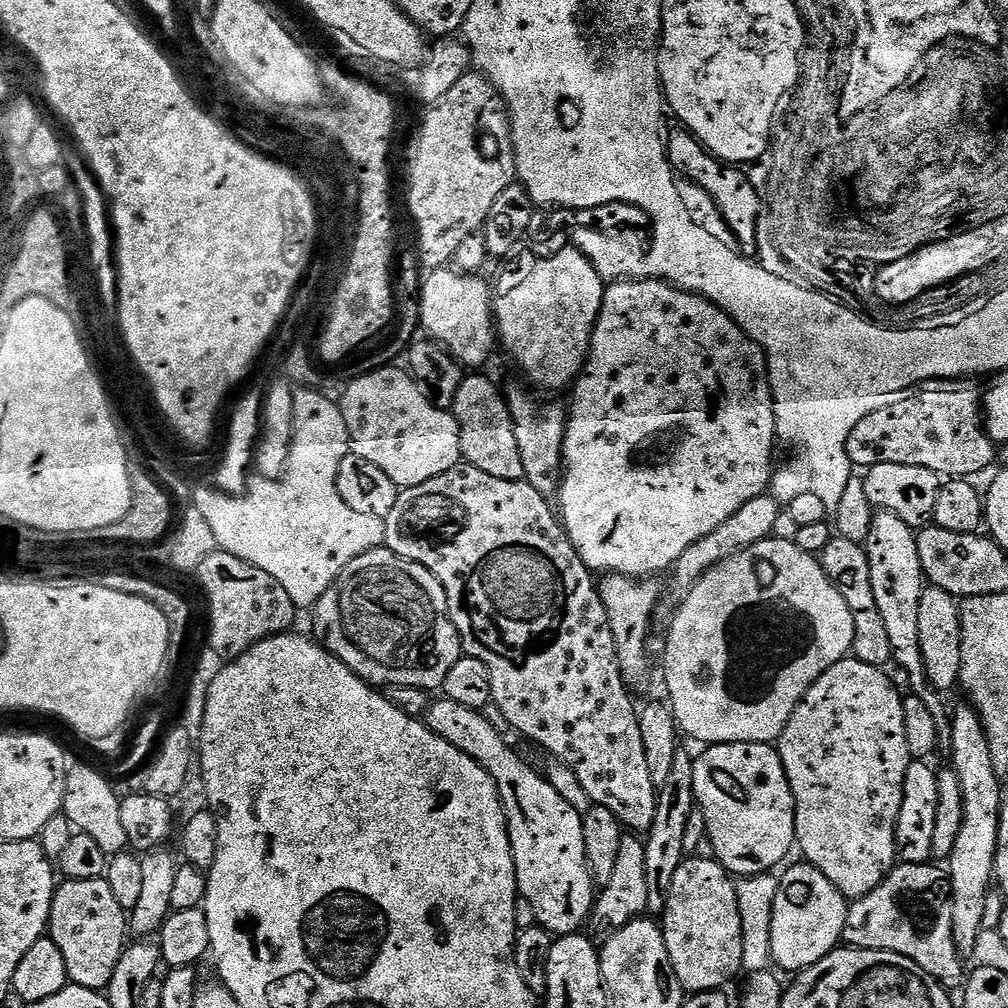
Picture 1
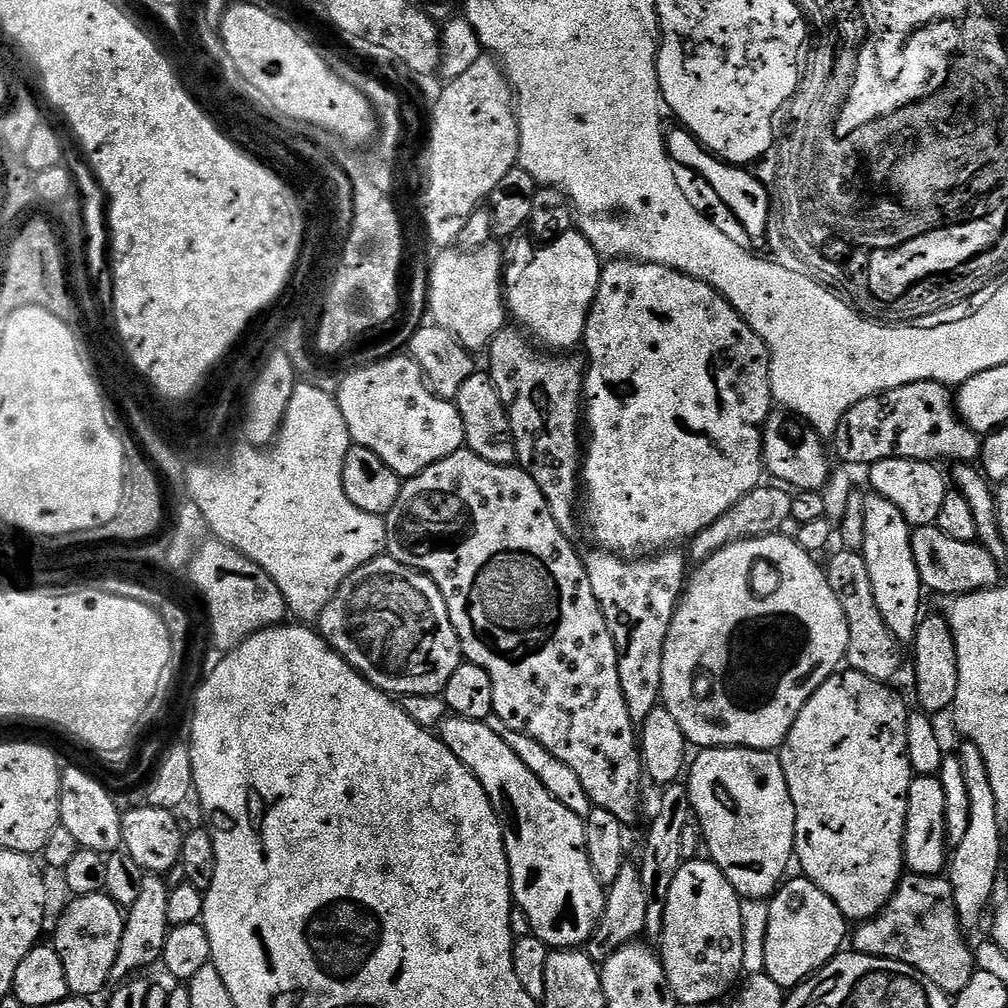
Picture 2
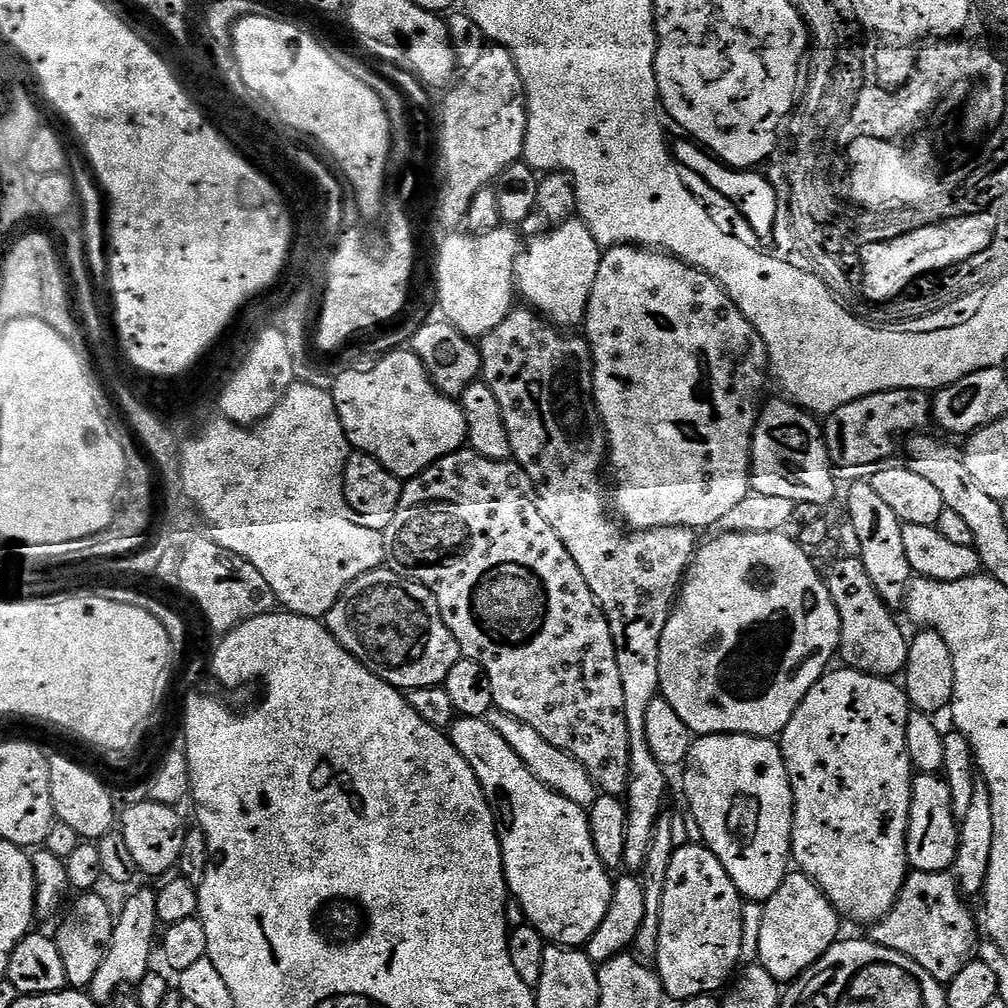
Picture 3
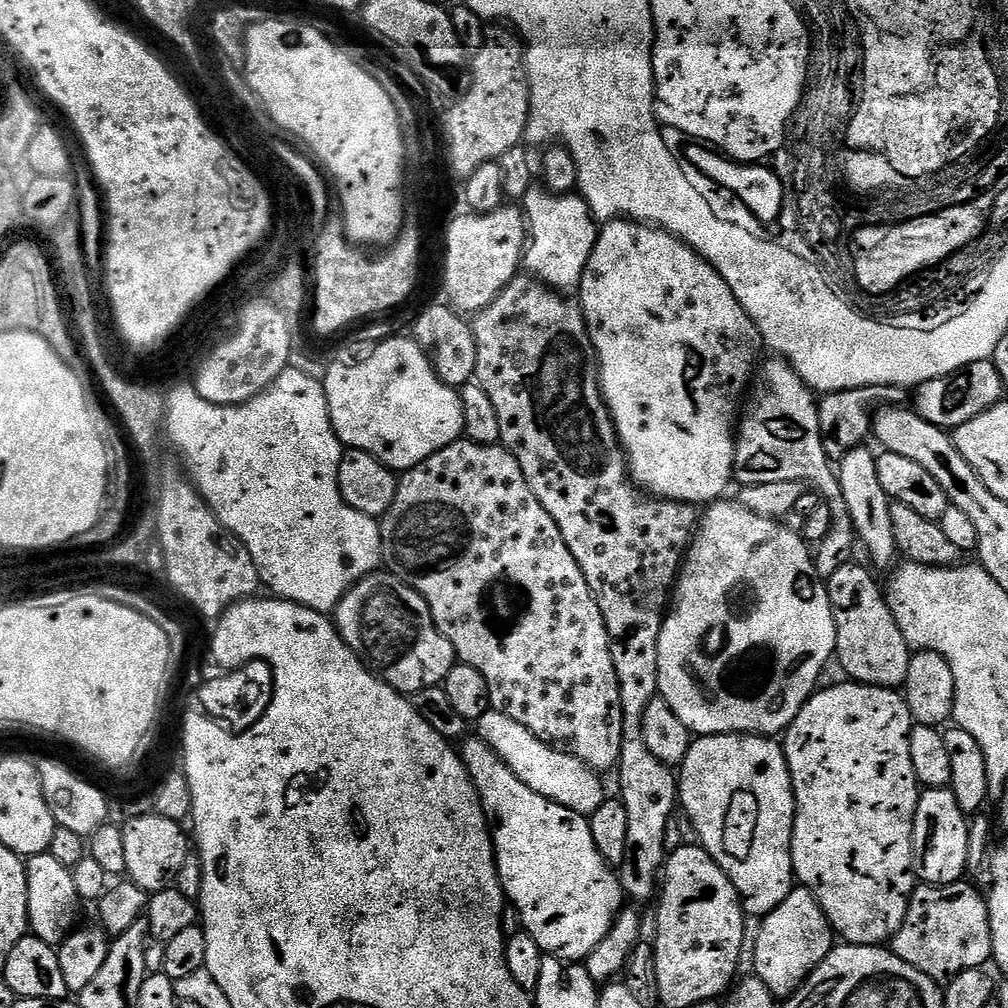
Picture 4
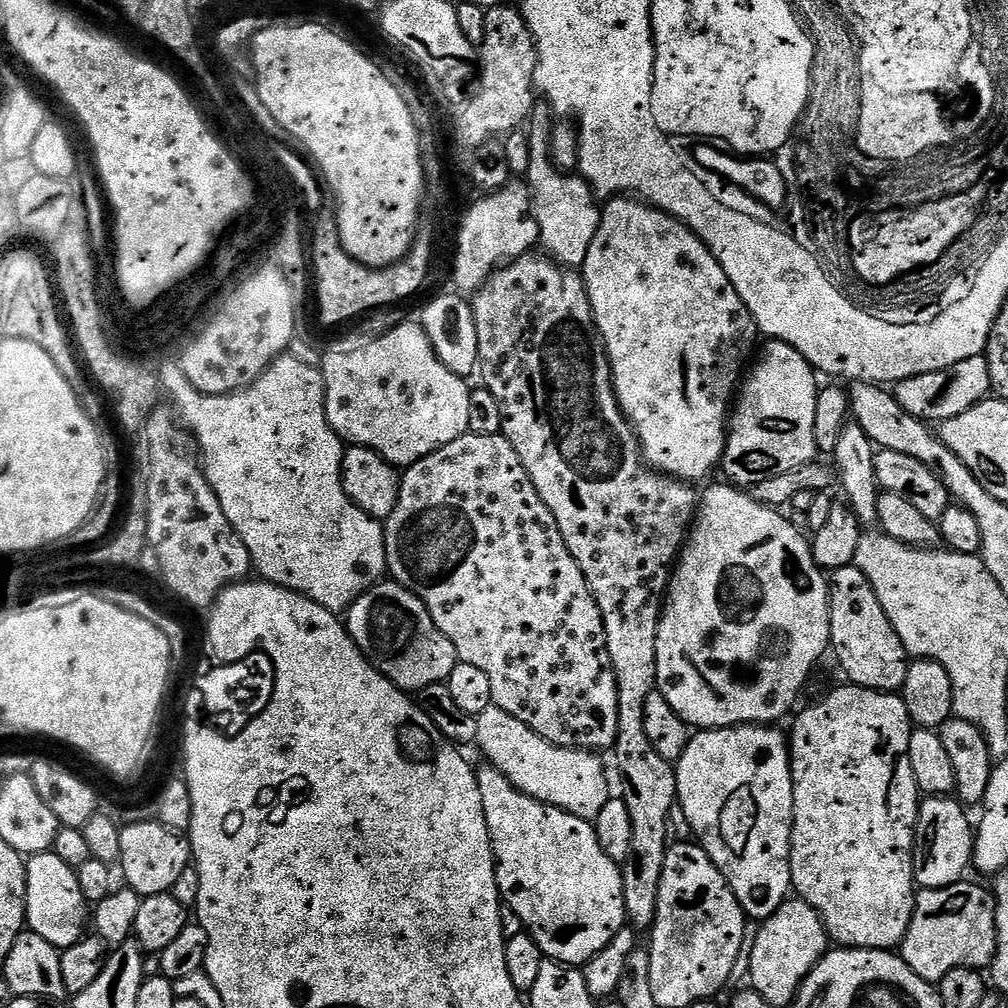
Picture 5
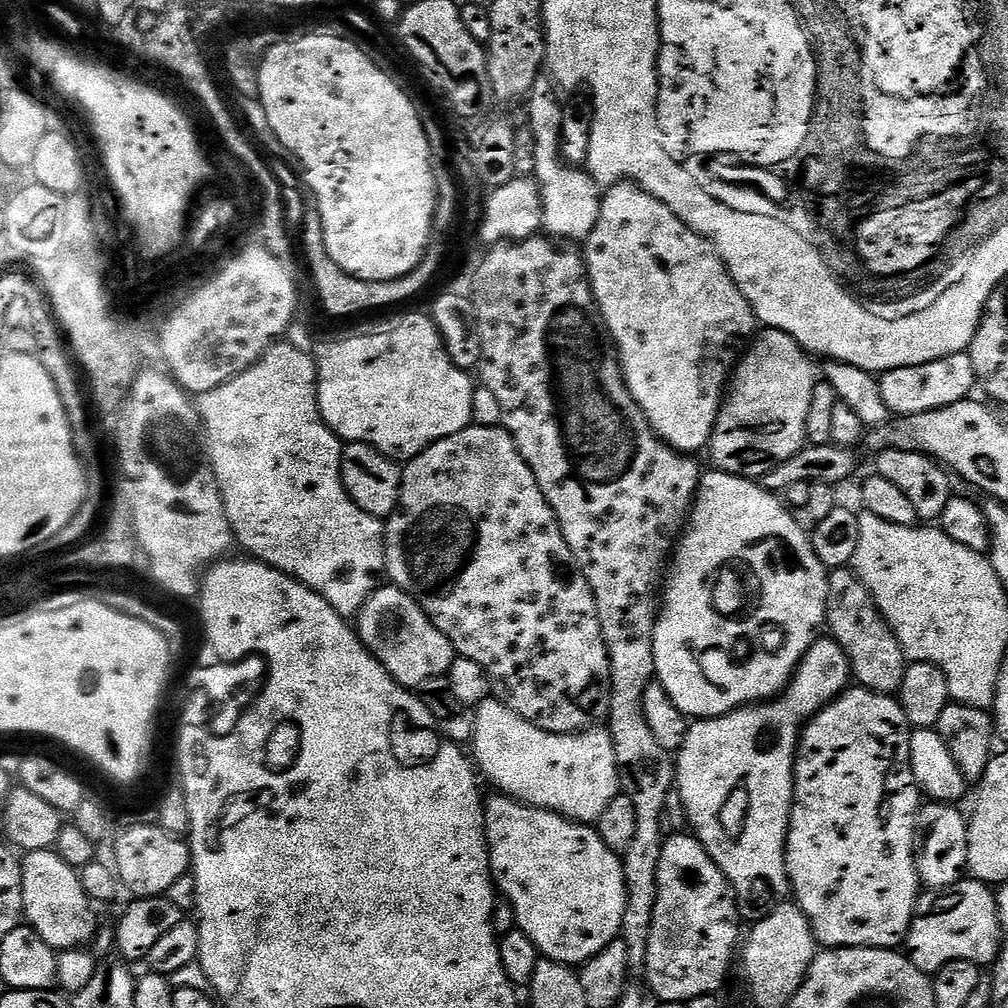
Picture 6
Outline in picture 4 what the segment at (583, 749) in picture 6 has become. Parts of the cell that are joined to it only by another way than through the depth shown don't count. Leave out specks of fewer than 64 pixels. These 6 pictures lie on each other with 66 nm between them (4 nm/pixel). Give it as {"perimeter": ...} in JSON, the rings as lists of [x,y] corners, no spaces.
{"perimeter":[[[495,710],[482,714],[478,728],[480,728],[479,739],[485,740],[500,755],[502,762],[506,762],[506,766],[510,766],[510,770],[518,774],[521,782],[530,786],[530,790],[587,817],[591,817],[592,812],[598,810],[598,806],[602,806],[606,792],[600,785],[601,777],[593,769],[587,768],[578,758],[543,744],[534,733],[526,730],[526,726]]]}

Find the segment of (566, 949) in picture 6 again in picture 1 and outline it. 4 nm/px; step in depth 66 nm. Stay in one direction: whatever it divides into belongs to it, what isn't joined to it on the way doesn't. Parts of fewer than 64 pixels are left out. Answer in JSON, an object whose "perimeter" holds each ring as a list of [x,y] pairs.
{"perimeter":[[[440,698],[440,701],[429,703],[428,711],[426,713],[426,723],[428,729],[434,733],[438,738],[442,738],[446,742],[450,742],[450,746],[458,746],[458,750],[462,750],[462,754],[470,754],[470,758],[474,758],[474,762],[478,762],[486,770],[486,774],[490,774],[490,778],[494,780],[494,786],[498,788],[500,801],[504,807],[506,814],[506,822],[508,823],[508,837],[510,838],[510,846],[512,847],[512,857],[514,858],[514,866],[516,867],[516,890],[519,899],[530,902],[530,907],[534,910],[536,915],[536,922],[539,927],[543,928],[545,932],[552,933],[553,937],[559,938],[561,936],[570,936],[579,933],[581,929],[588,923],[588,918],[592,914],[592,905],[596,903],[598,889],[593,881],[592,872],[588,868],[588,859],[586,858],[586,842],[582,842],[582,822],[583,815],[574,810],[574,806],[570,806],[570,802],[566,802],[566,798],[562,798],[562,794],[558,794],[558,790],[554,790],[554,786],[543,775],[540,776],[507,744],[506,741],[500,737],[500,732],[491,724],[490,721],[484,717],[475,708],[467,708],[466,706],[458,706],[458,702],[447,698]]]}

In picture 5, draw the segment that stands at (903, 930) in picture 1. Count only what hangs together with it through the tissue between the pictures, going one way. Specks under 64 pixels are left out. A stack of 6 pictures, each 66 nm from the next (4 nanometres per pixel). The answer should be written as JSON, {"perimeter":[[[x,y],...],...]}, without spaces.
{"perimeter":[[[965,878],[945,888],[920,888],[916,893],[912,921],[898,945],[898,952],[906,966],[923,980],[938,982],[955,968],[984,970],[996,957],[996,902],[993,893],[989,889],[987,892],[980,884],[971,884],[970,880]]]}

